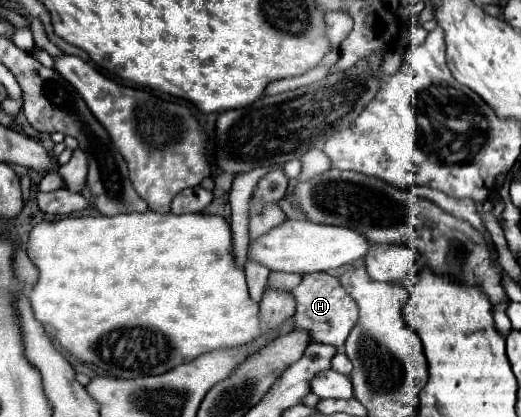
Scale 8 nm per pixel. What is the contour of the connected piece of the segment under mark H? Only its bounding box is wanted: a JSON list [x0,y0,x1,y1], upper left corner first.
[292,273,358,349]

